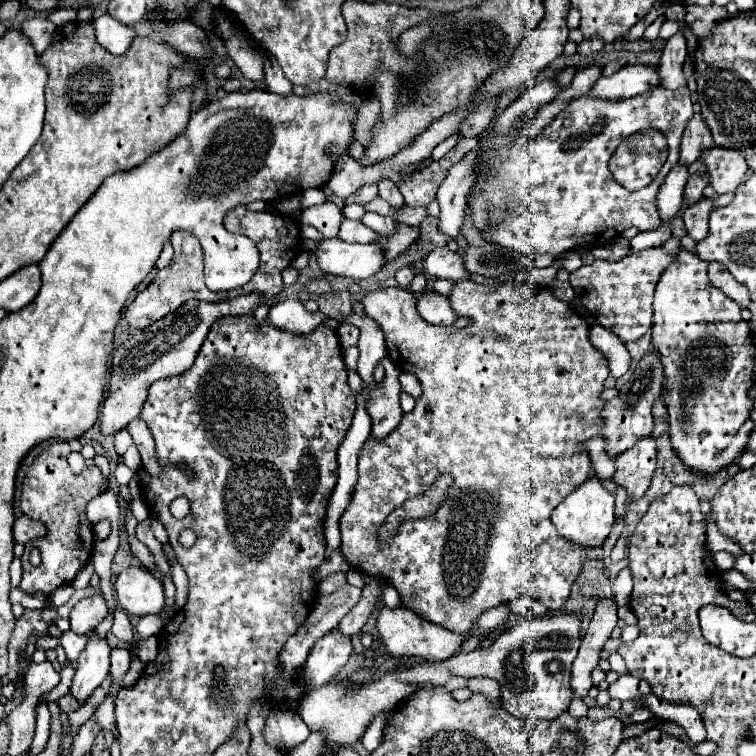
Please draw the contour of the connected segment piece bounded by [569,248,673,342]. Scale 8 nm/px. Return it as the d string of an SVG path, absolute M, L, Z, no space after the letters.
M653 248L649 252L631 252L619 262L595 260L589 266L581 266L579 270L571 272L569 284L573 286L581 304L603 328L609 328L623 342L633 342L651 328L655 286L671 262L673 254L661 248Z

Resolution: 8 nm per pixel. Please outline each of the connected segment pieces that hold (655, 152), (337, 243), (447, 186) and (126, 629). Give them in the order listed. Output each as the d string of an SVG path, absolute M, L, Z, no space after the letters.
M647 128L625 138L609 160L613 178L627 190L645 188L667 160L667 140L659 130Z
M323 240L313 250L319 266L327 274L353 280L367 280L387 264L379 244L349 244L343 240Z
M477 148L475 152L467 154L459 164L455 164L443 184L437 190L439 202L439 232L449 236L449 242L455 242L465 218L465 204L469 188L475 182L475 166L477 158L485 152Z
M123 610L115 612L115 624L113 624L111 632L113 632L113 634L115 634L115 636L121 640L121 642L125 642L125 644L129 644L129 646L135 642L133 628L131 628L129 618L127 618L127 614L125 614Z

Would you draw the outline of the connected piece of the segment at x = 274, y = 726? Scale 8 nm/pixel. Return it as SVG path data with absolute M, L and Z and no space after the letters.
M272 710L267 717L265 724L265 740L275 748L295 748L301 742L307 740L309 728L305 728L305 722L301 716L291 710Z

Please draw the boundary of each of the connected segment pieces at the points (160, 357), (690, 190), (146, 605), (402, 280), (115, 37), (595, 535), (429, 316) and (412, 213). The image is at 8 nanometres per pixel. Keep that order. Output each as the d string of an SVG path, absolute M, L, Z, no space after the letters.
M243 294L229 300L219 302L205 302L205 300L189 300L179 310L167 314L165 318L153 322L149 328L139 330L133 334L125 344L121 344L111 354L111 376L109 376L109 390L101 406L101 434L109 436L129 426L131 420L139 418L139 412L147 400L147 392L153 382L169 376L177 376L191 368L193 360L197 358L197 350L205 342L209 328L221 316L237 316L253 312L263 298L259 294Z
M691 176L685 186L685 198L699 202L703 198L703 188L709 184L709 176Z
M131 566L123 570L115 582L115 590L123 610L133 616L159 614L163 610L163 584L145 568Z
M405 266L396 273L395 278L399 286L407 287L415 274L413 266Z
M103 14L101 18L97 18L93 22L93 26L95 26L95 32L97 32L99 44L115 56L125 54L129 50L131 42L133 42L133 38L135 38L135 28L133 26L125 26L109 14Z
M589 478L585 484L581 484L581 488L571 492L553 510L553 524L565 540L579 544L583 548L597 548L597 546L603 546L603 542L607 540L615 524L613 508L615 508L615 496L597 478Z
M427 290L419 296L417 310L427 322L437 326L451 326L457 320L457 312L451 308L449 296L437 294L433 290Z
M401 206L401 208L393 208L391 210L391 218L399 220L403 224L415 224L415 226L419 226L419 222L425 218L425 210L423 208Z

